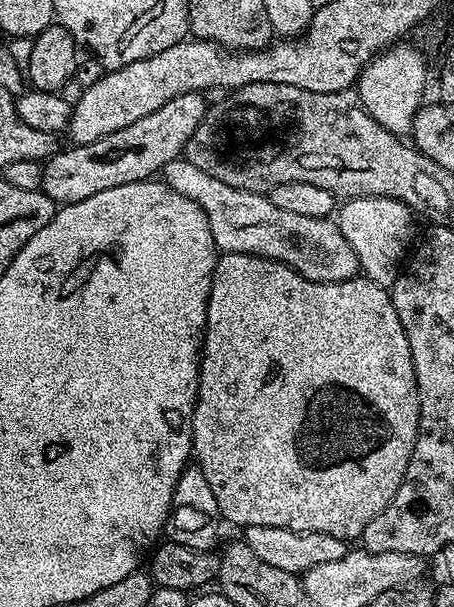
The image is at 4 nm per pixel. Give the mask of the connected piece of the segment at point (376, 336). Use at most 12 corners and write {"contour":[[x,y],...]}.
{"contour":[[213,267],[193,453],[238,529],[346,541],[421,402],[392,294]]}

